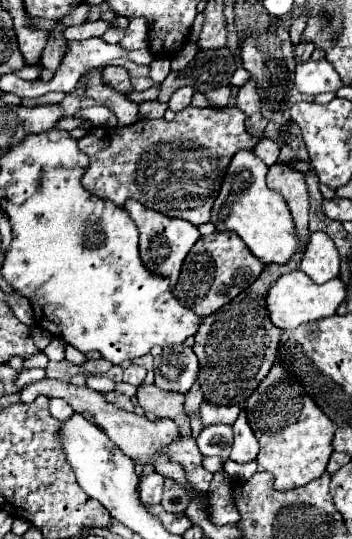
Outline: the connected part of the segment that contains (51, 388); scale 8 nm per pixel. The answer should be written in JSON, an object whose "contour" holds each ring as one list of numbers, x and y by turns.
{"contour":[[42,379,36,381,36,383,30,383,30,385,26,385,26,387,22,387,20,400,23,403,32,403,38,395,62,397,62,399,66,399,66,401,70,403,70,407,72,407,76,413,84,415,90,423,94,423,96,427,100,427,100,429,108,435,108,439,112,439,112,443,114,443,120,451,124,451,132,461,140,461,142,465,148,465,148,463,150,463,156,473,160,473,160,475,164,475,164,477,170,477,170,479,174,479,178,485,182,485,182,487,190,493,192,499,202,497,202,493,196,491,196,489,188,483,184,467,180,467,180,463,172,463,172,461,166,457,166,453,164,453,164,447,168,447,168,445,174,443,178,437,182,437,178,425,176,425,172,419,156,419,156,421,150,421,150,419,144,417,144,415,136,415,136,413,122,411,120,407,108,403,102,393,98,393,98,391,86,387,86,385,84,385,84,387,76,387,76,385,72,385,72,383,58,381,58,379]]}

